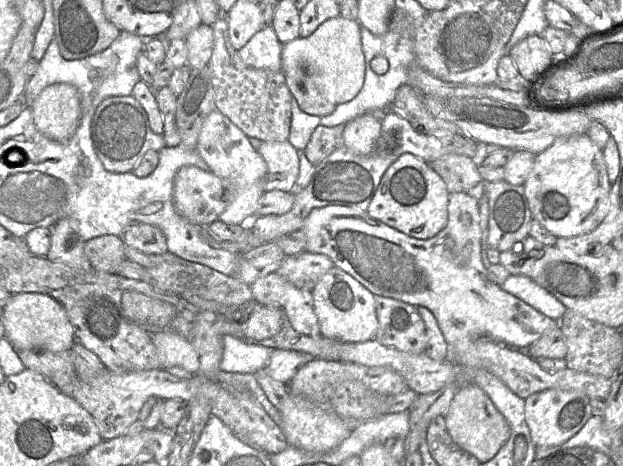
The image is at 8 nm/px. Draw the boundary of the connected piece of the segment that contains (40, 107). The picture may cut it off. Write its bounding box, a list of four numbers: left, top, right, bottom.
[30,83,81,143]

